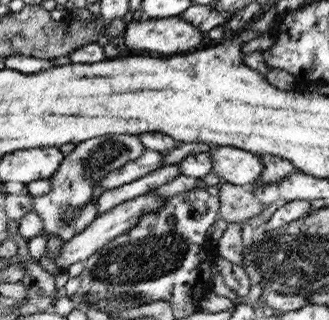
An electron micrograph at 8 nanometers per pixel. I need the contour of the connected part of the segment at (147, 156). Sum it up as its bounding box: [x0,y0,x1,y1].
[92,149,167,190]

